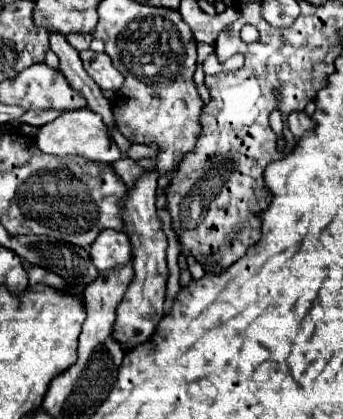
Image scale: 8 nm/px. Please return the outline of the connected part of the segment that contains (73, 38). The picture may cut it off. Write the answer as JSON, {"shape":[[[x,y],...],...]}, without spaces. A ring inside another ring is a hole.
{"shape":[[[69,33],[67,35],[67,41],[77,49],[77,51],[83,51],[83,49],[89,49],[89,43],[91,43],[91,35],[89,33]]]}

